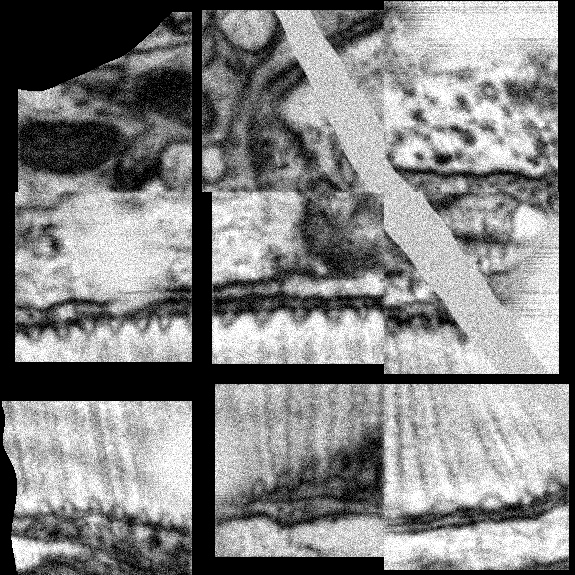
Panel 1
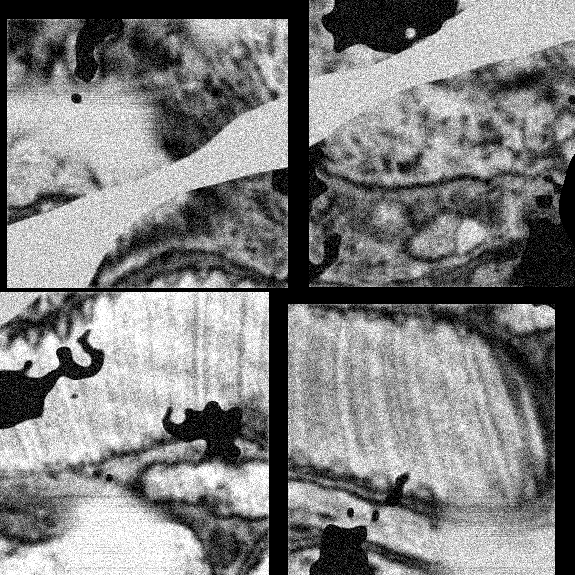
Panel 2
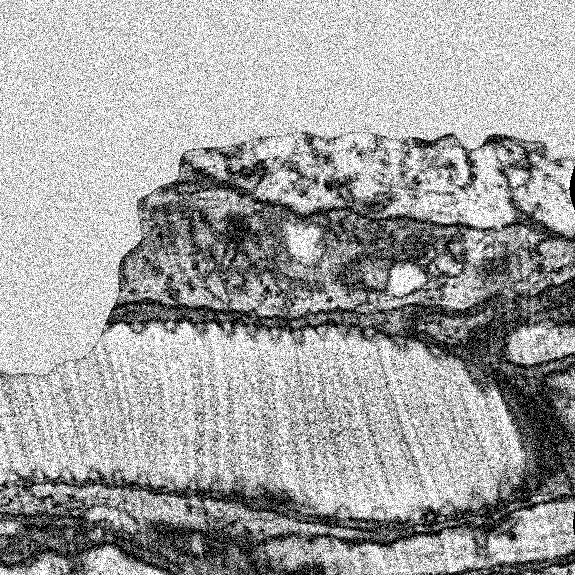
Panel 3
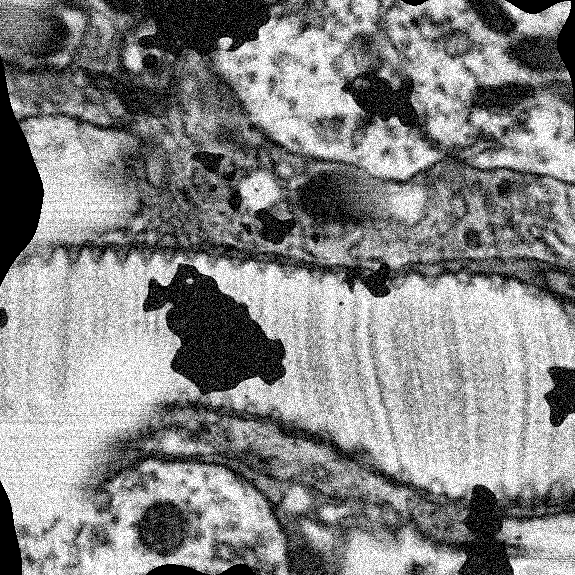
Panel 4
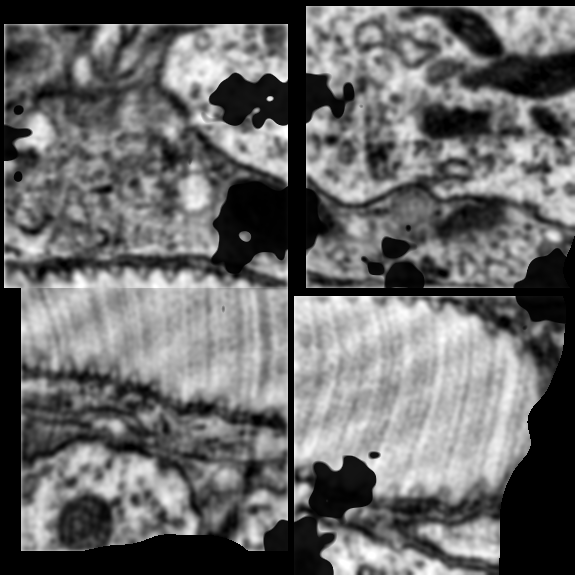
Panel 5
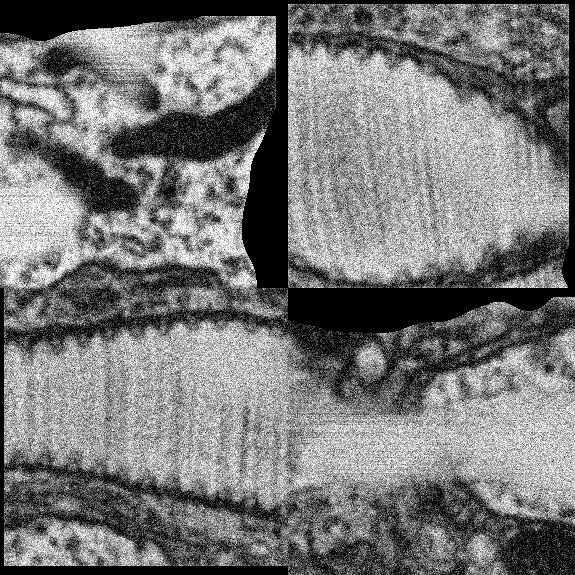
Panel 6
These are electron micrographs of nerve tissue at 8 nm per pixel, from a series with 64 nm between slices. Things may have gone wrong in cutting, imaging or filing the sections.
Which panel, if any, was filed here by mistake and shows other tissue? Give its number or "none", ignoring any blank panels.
none

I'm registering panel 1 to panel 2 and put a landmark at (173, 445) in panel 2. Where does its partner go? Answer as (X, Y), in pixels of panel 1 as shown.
(262, 507)

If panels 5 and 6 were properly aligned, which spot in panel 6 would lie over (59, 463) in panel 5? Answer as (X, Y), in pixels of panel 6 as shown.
(29, 539)

